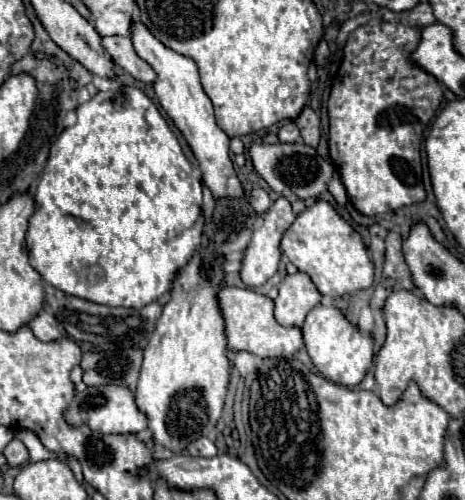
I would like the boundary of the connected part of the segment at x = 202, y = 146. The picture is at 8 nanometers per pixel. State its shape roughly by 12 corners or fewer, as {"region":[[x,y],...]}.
{"region":[[133,23],[157,99],[215,199],[241,199],[229,137],[195,61]]}

